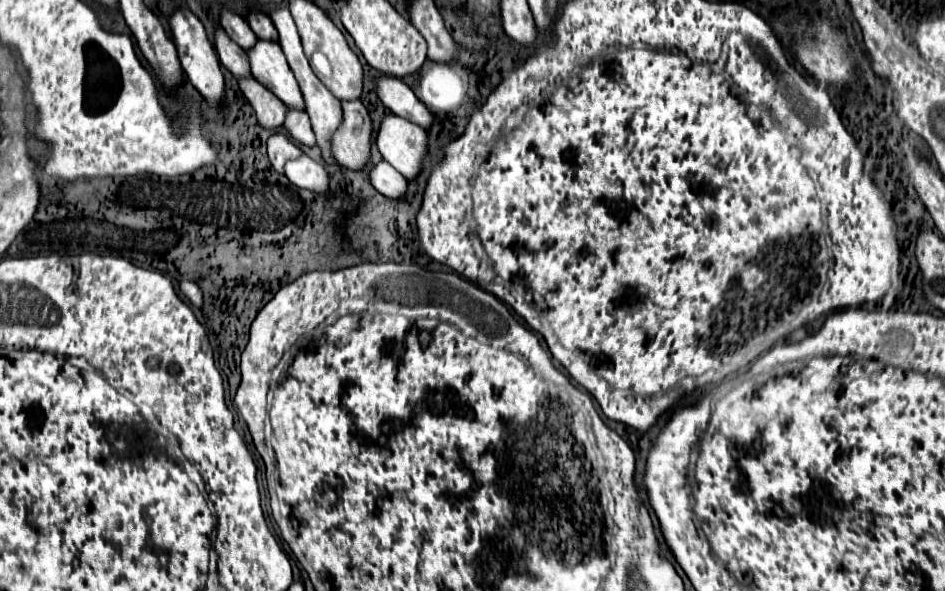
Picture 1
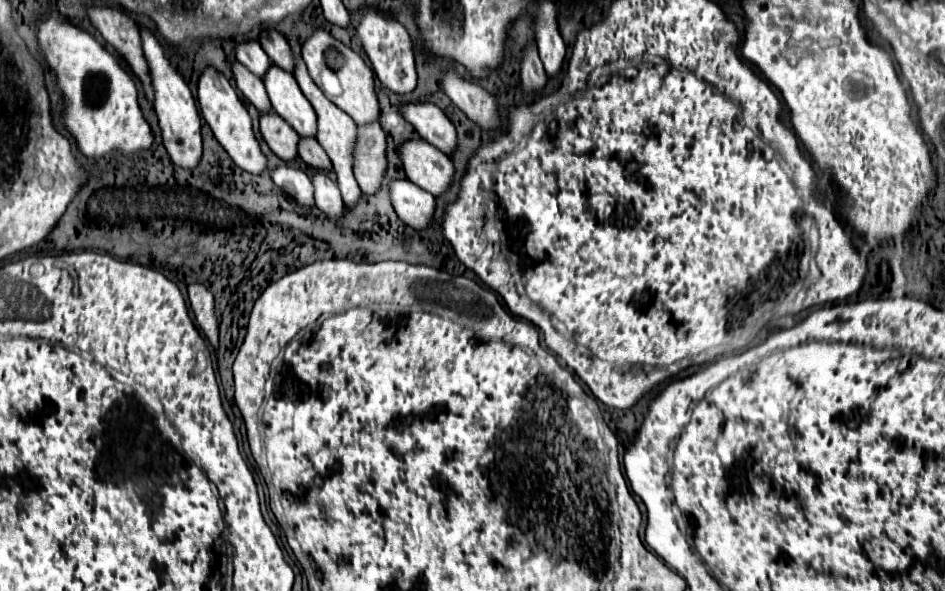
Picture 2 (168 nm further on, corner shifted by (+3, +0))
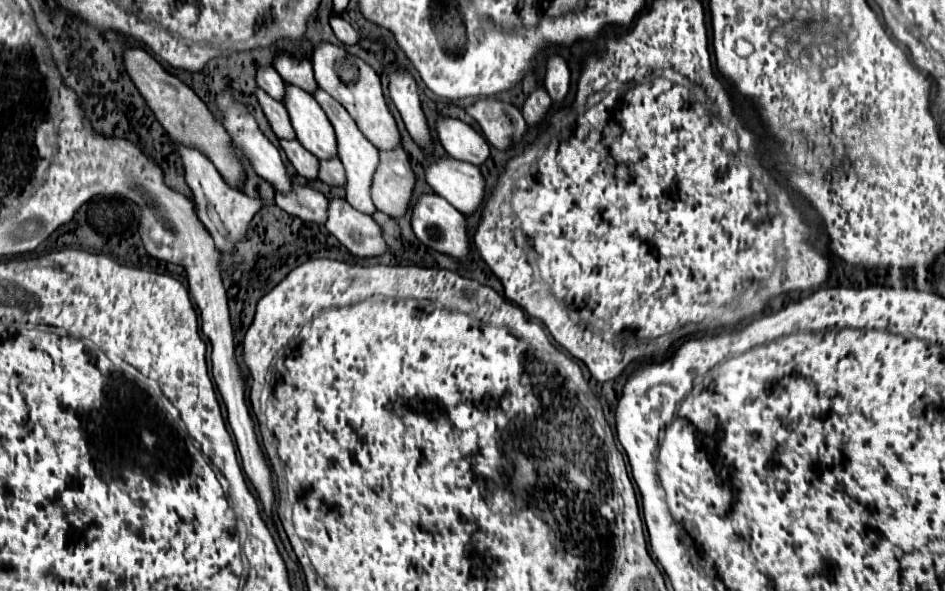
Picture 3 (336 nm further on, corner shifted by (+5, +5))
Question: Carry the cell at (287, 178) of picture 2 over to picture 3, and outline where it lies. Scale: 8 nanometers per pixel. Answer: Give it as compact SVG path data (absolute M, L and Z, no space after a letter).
M292 183L288 193L276 195L276 205L304 221L314 221L314 223L326 221L328 199L320 191L312 189L310 185Z

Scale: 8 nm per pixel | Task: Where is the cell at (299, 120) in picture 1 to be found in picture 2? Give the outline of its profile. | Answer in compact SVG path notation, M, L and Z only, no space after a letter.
M300 138L298 152L300 152L300 158L310 168L324 170L324 172L332 172L332 162L330 162L328 154L324 152L324 148L318 144L318 140L314 140L314 138Z

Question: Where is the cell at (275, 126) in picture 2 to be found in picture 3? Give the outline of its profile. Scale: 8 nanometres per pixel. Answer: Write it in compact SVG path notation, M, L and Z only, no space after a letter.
M280 139L280 147L284 149L286 157L290 159L290 163L298 171L298 175L302 175L306 179L318 177L318 159L314 155L310 155L310 151L306 151L298 143L298 139Z

